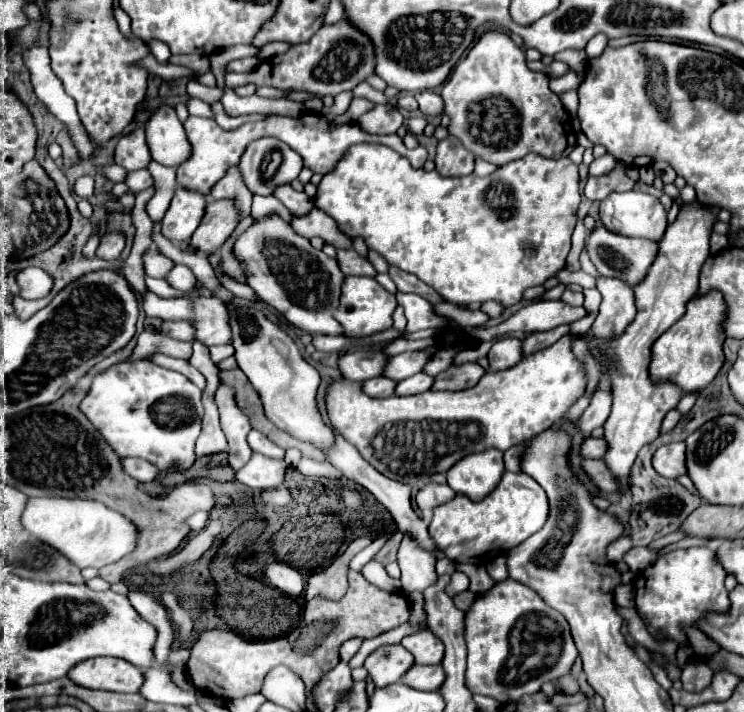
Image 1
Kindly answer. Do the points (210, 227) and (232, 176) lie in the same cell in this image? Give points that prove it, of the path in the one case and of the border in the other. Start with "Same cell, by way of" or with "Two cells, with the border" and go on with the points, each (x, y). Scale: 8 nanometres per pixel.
Two cells, with the border (209, 197), (215, 200), (235, 199), (237, 203), (237, 208), (239, 208), (239, 210), (241, 211), (241, 218)

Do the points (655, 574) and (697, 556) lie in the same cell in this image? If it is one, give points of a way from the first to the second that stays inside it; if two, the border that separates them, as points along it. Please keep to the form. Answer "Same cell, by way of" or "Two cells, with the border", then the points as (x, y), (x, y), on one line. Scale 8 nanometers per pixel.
Same cell, by way of (689, 559)

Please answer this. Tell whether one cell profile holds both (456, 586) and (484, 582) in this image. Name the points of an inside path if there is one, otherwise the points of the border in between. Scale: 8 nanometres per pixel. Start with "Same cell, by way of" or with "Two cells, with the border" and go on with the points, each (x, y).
Two cells, with the border (456, 571), (464, 572), (469, 577), (469, 590)

